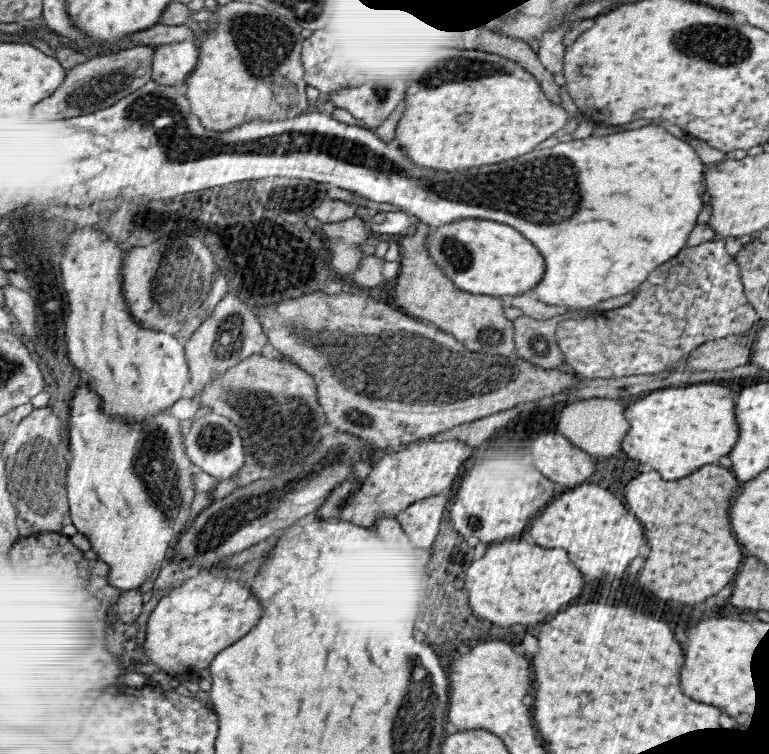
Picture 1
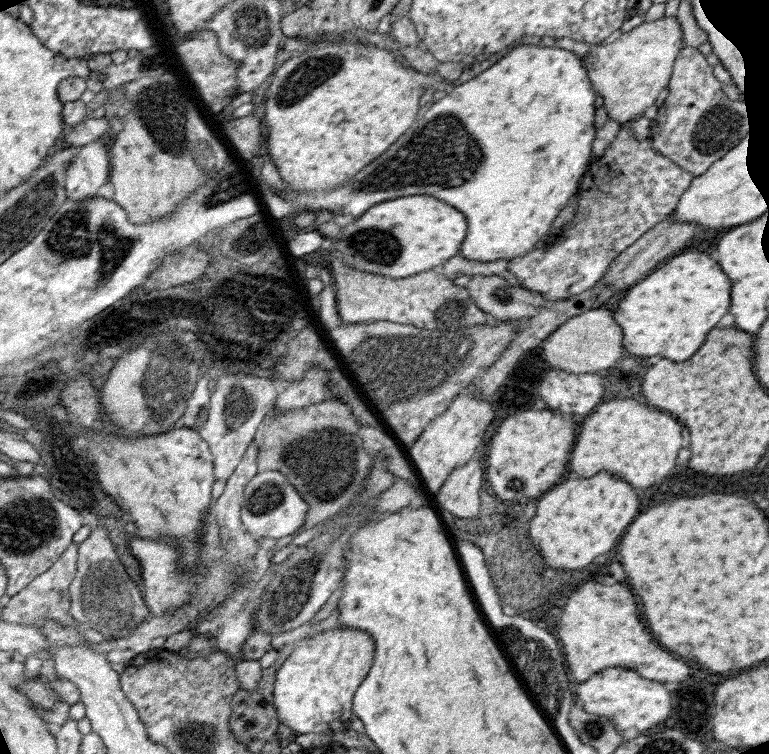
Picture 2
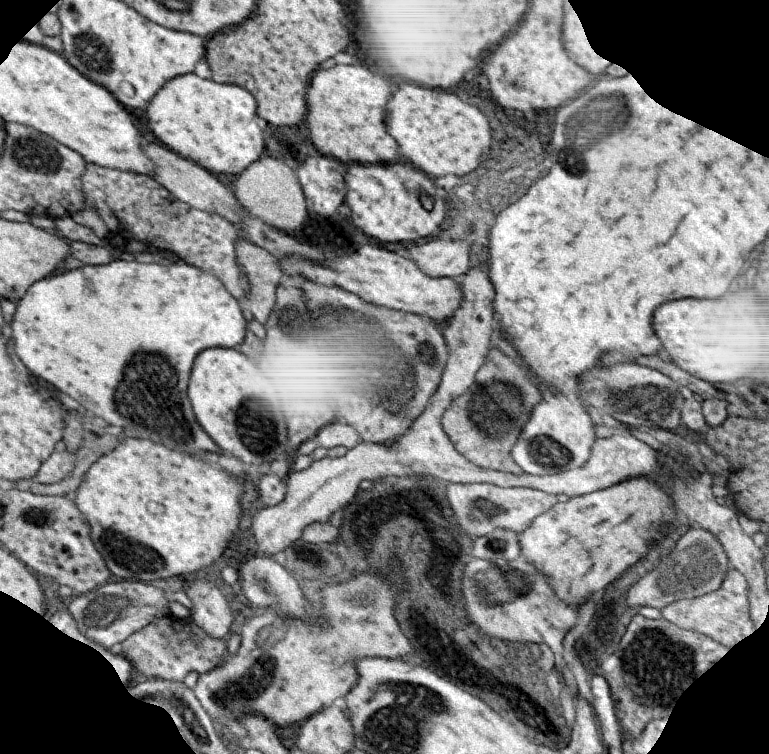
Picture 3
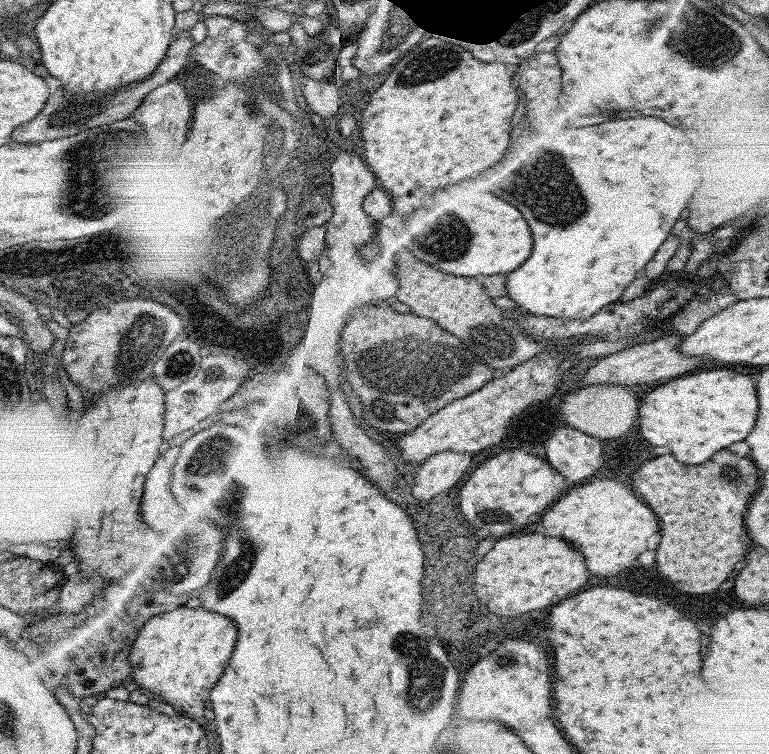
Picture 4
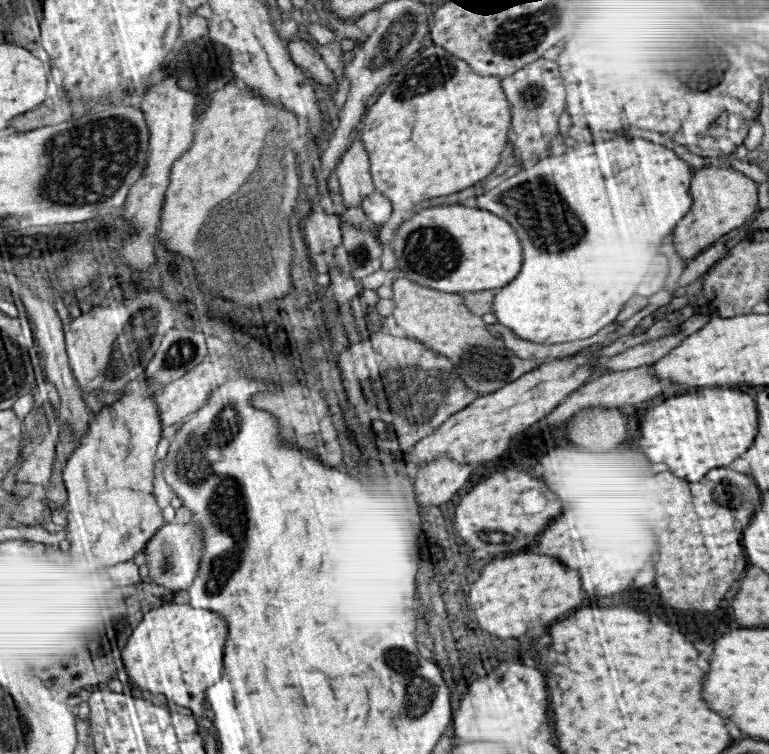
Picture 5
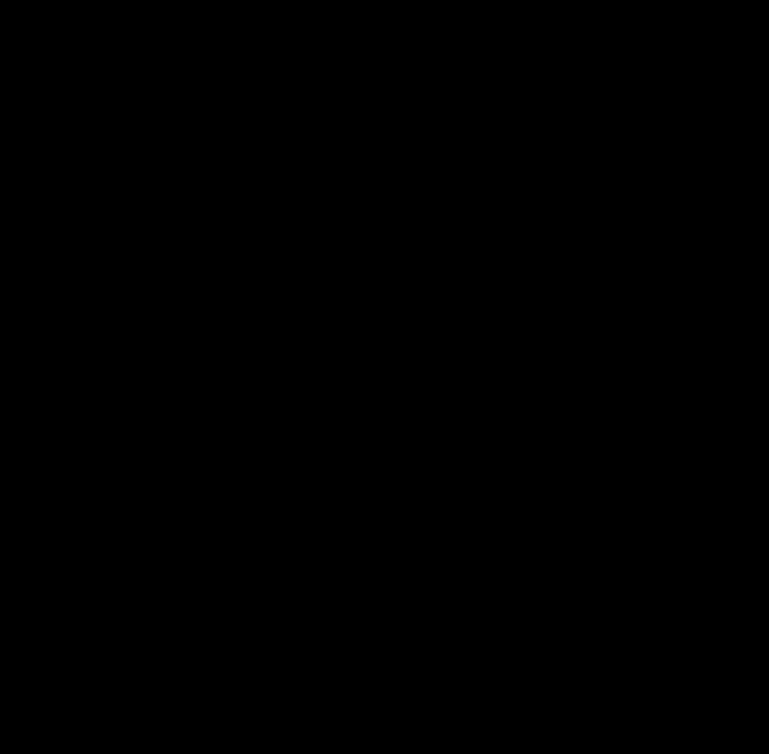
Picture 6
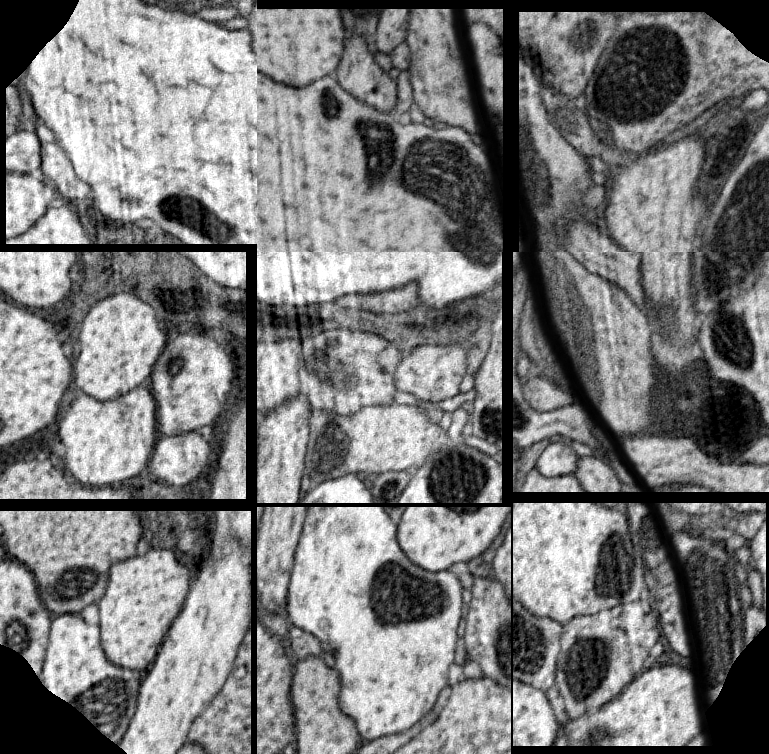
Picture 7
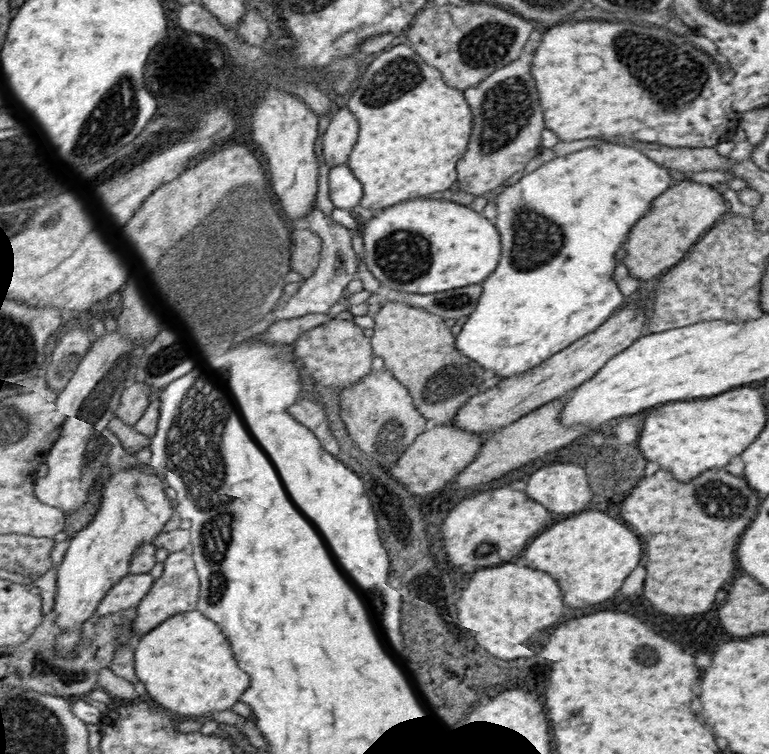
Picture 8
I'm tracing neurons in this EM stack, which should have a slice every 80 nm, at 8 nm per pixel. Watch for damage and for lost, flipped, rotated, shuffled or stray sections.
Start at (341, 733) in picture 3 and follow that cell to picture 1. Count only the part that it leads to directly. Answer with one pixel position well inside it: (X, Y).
(175, 64)

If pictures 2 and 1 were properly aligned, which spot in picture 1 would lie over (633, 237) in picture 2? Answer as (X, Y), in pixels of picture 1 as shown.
(676, 348)

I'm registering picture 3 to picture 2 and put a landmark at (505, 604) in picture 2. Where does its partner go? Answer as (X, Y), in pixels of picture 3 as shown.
(542, 173)

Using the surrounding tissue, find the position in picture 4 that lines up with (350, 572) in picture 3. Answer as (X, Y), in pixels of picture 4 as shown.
(265, 232)

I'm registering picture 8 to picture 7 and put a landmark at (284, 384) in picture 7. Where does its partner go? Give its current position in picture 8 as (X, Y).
(429, 450)

